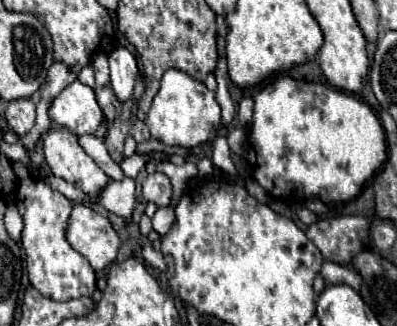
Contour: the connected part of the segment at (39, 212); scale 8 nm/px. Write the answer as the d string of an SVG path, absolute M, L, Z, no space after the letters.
M32 179L27 183L31 185L19 185L17 209L23 217L21 243L27 257L27 275L31 285L43 297L53 301L91 297L95 291L95 271L91 269L89 261L69 245L65 235L73 203L41 179Z

